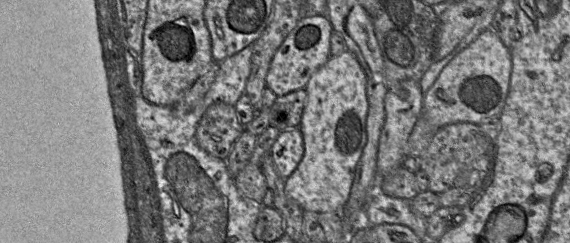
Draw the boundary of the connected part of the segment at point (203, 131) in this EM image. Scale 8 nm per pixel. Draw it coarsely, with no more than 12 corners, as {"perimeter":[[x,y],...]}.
{"perimeter":[[216,102],[196,130],[198,145],[227,160],[245,126],[234,105]]}

